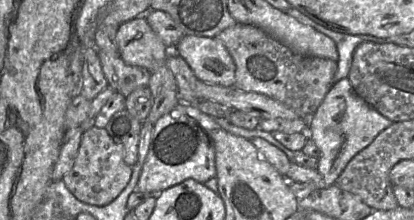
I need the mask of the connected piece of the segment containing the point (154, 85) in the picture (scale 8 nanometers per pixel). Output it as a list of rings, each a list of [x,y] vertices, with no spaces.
[[[166,64],[151,72],[148,88],[152,93],[153,104],[147,122],[154,125],[159,118],[169,114],[181,101],[175,77]]]

